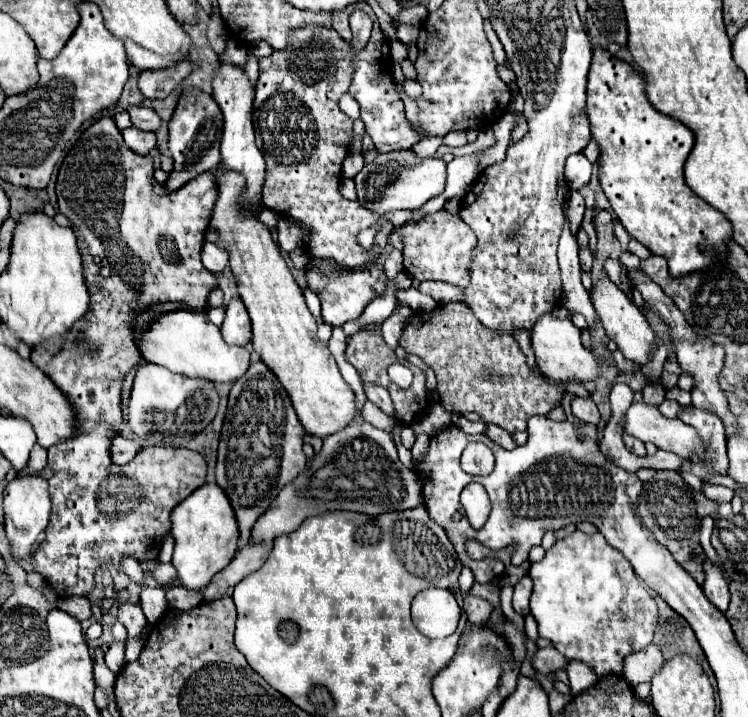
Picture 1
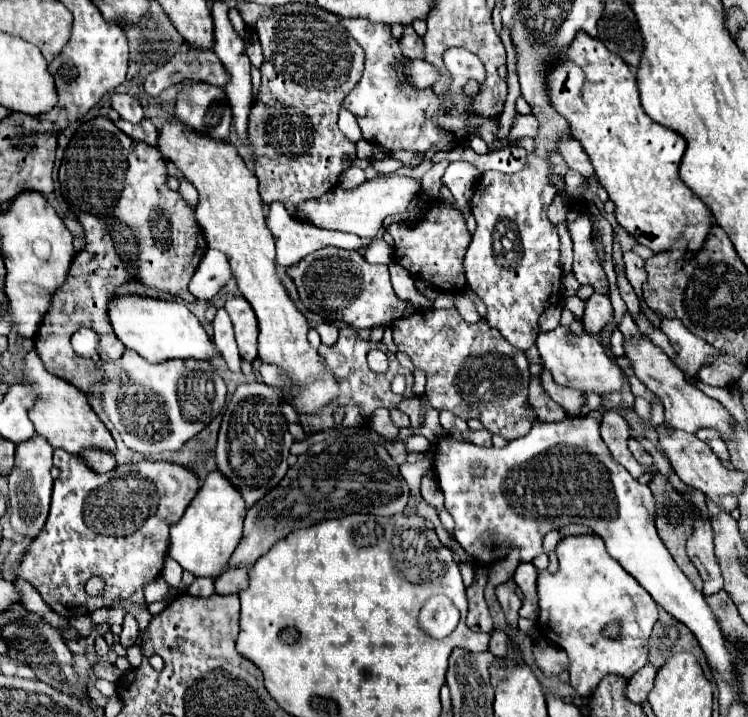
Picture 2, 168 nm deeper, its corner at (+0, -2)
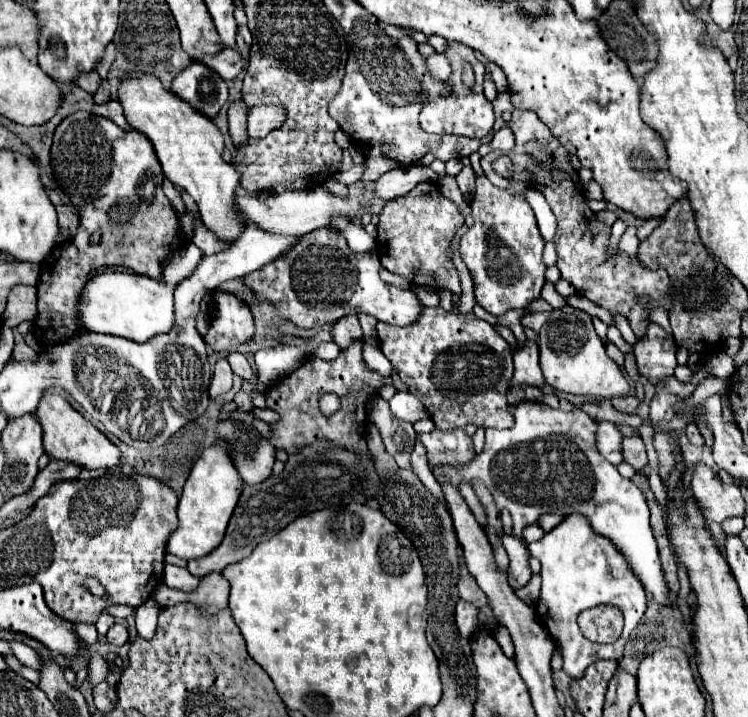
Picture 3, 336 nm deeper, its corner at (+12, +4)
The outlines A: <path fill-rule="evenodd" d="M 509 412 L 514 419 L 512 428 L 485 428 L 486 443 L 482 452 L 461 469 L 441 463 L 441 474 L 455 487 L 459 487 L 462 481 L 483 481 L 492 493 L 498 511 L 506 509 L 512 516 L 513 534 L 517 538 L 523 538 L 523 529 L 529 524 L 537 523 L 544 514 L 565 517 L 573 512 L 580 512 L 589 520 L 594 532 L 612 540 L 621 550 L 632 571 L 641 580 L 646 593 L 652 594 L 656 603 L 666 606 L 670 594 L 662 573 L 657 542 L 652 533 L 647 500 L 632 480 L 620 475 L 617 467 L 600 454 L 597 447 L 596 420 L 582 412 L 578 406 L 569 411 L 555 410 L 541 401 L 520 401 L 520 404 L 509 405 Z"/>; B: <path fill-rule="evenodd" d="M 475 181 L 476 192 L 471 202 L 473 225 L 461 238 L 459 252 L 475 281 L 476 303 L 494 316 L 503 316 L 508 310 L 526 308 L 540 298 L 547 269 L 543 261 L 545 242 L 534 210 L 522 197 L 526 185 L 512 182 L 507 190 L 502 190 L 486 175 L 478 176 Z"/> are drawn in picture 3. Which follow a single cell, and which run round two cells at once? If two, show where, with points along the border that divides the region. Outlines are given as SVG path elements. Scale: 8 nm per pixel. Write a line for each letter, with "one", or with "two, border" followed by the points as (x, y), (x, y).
A: one
B: one

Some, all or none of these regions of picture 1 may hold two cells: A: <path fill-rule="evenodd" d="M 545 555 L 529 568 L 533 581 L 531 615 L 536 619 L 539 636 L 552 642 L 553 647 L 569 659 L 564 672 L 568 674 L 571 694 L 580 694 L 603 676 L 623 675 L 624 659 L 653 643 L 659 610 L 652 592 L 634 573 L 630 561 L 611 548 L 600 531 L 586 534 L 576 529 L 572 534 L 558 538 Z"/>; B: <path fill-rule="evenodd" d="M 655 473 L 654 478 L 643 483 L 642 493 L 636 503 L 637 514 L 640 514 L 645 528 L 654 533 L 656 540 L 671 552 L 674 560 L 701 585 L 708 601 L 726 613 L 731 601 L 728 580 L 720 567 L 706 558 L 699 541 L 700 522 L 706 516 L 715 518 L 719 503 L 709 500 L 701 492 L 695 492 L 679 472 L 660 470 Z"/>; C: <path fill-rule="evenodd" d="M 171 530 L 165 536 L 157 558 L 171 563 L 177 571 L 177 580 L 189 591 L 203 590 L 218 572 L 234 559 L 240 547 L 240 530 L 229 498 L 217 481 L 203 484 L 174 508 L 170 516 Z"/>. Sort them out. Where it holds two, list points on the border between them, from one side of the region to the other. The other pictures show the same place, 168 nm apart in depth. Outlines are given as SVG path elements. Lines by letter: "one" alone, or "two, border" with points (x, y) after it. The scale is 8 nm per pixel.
A: two, border (569, 660), (581, 661), (597, 678)
B: two, border (707, 559), (702, 565), (704, 573), (703, 585)
C: two, border (170, 532), (173, 539), (171, 562)

